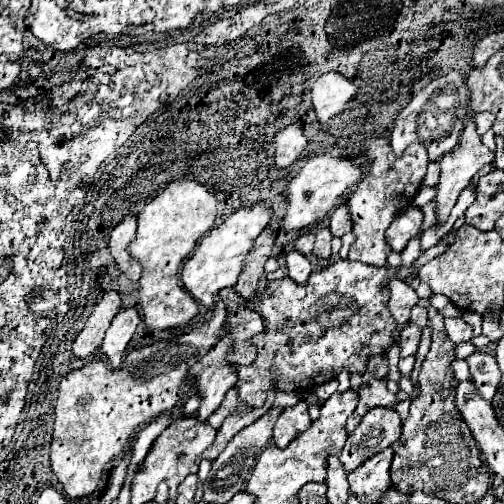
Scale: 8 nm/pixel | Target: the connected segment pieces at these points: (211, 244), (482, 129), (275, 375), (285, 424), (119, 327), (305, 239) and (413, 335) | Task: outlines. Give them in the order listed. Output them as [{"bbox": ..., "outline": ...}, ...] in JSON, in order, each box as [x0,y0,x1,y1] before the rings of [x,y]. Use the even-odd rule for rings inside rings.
[{"bbox":[182,203,272,305],"outline":[[[258,203],[254,207],[238,209],[234,215],[230,215],[224,223],[214,227],[196,247],[194,255],[184,261],[182,265],[182,283],[184,289],[202,305],[214,305],[214,299],[218,297],[220,289],[236,285],[236,279],[242,271],[242,261],[252,249],[252,241],[262,233],[266,223],[272,219],[272,211]]]},{"bbox":[476,113,494,135],"outline":[[[478,113],[476,115],[476,133],[484,135],[494,123],[494,115],[492,113]]]},{"bbox":[236,239,420,409],"outline":[[[412,239],[406,249],[402,251],[402,269],[394,267],[372,267],[364,263],[356,263],[350,259],[336,259],[326,269],[312,271],[306,285],[298,285],[290,277],[270,281],[266,287],[256,295],[254,301],[248,303],[248,309],[260,309],[260,315],[266,319],[266,331],[260,333],[260,337],[252,337],[252,345],[256,345],[256,361],[248,367],[236,367],[238,373],[238,395],[244,401],[246,407],[256,409],[266,403],[268,391],[272,385],[276,389],[282,389],[284,393],[300,391],[300,389],[312,389],[332,377],[336,377],[342,371],[348,371],[350,375],[362,375],[368,363],[368,357],[374,357],[376,353],[386,353],[394,345],[392,331],[396,329],[396,319],[390,315],[386,307],[388,291],[386,281],[398,277],[408,279],[410,271],[408,267],[414,263],[414,259],[420,255],[420,239]],[[272,315],[280,315],[280,321],[272,319]]]},{"bbox":[272,401,312,449],"outline":[[[300,401],[294,407],[286,407],[282,409],[276,425],[274,425],[274,433],[272,433],[272,441],[284,449],[300,431],[308,429],[312,423],[312,419],[308,417],[308,405],[304,401]]]},{"bbox":[100,309,140,369],"outline":[[[122,309],[114,315],[114,319],[112,319],[112,323],[104,335],[104,341],[100,345],[102,353],[110,359],[114,369],[120,367],[124,349],[130,343],[138,323],[140,323],[140,315],[136,309]]]},{"bbox":[296,233,314,255],"outline":[[[306,233],[296,241],[296,251],[300,251],[302,255],[310,255],[312,253],[312,245],[314,245],[314,235]]]},{"bbox":[396,323,420,359],"outline":[[[408,323],[408,327],[404,327],[400,331],[400,341],[396,341],[396,343],[400,347],[400,359],[414,355],[418,349],[418,343],[420,343],[420,329],[416,325]]]}]

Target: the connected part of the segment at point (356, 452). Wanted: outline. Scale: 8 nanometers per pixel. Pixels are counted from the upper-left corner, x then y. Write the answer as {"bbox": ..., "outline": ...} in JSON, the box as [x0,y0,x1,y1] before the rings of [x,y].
{"bbox":[338,409,402,471],"outline":[[[370,409],[354,433],[348,437],[338,459],[346,471],[356,469],[368,457],[392,445],[402,433],[402,423],[396,409]]]}

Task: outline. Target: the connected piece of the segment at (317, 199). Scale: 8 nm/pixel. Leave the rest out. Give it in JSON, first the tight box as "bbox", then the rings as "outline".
{"bbox":[280,157,362,231],"outline":[[[312,157],[300,173],[288,181],[288,193],[286,193],[286,213],[280,219],[280,231],[298,231],[304,229],[316,221],[322,221],[328,211],[338,203],[338,199],[358,181],[362,179],[362,169],[352,163],[346,157]]]}

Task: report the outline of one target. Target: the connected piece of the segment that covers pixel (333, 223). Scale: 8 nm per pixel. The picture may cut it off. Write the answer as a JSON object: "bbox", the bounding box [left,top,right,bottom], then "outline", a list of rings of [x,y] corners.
{"bbox":[330,205,352,237],"outline":[[[340,205],[332,215],[330,215],[330,231],[334,237],[342,237],[352,229],[352,221],[348,217],[348,207]]]}

